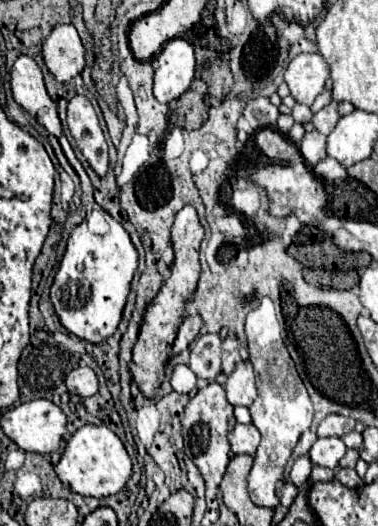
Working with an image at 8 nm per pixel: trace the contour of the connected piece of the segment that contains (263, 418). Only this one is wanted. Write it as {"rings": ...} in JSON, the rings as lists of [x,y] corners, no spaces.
{"rings":[[[263,296],[259,304],[247,314],[245,320],[245,332],[247,332],[247,342],[249,342],[249,360],[255,368],[255,378],[257,378],[257,400],[249,406],[251,418],[255,428],[261,432],[261,444],[257,448],[253,468],[247,476],[249,482],[249,498],[255,506],[265,506],[265,508],[275,508],[279,504],[275,496],[277,482],[283,476],[283,468],[299,440],[299,436],[311,426],[313,418],[313,406],[309,400],[309,394],[305,390],[305,384],[301,376],[297,374],[293,360],[285,348],[283,336],[281,336],[281,326],[275,318],[275,308],[269,296]]]}

